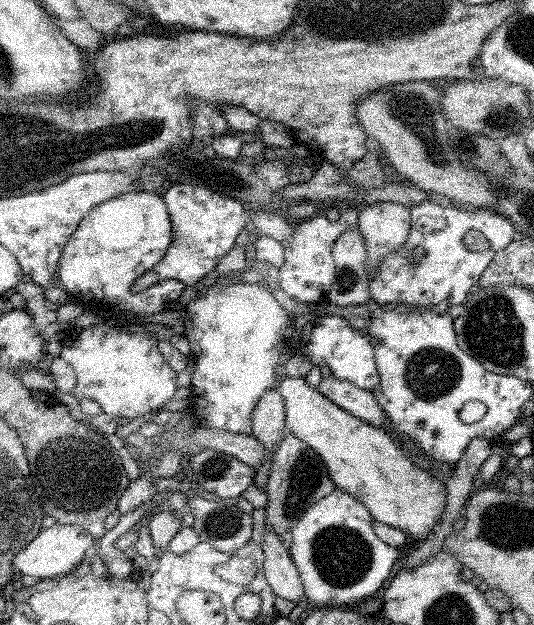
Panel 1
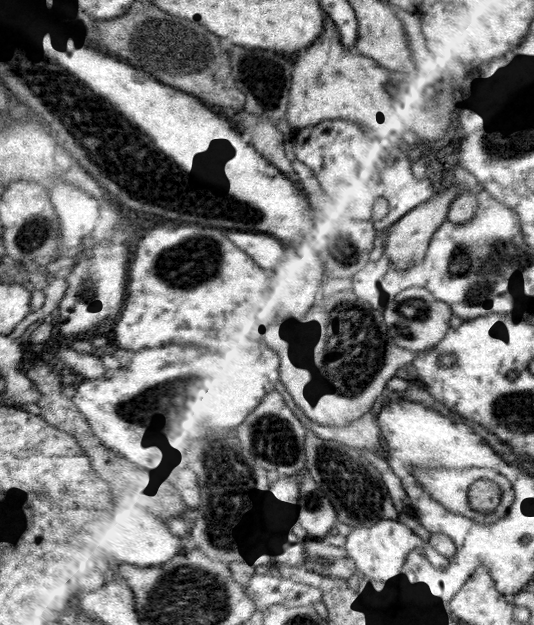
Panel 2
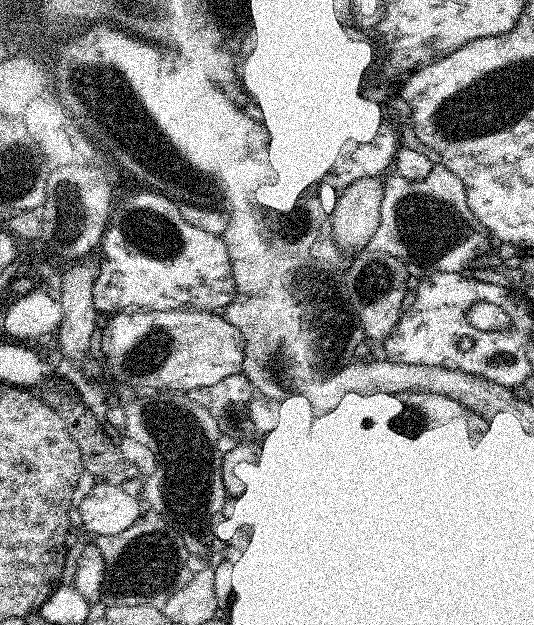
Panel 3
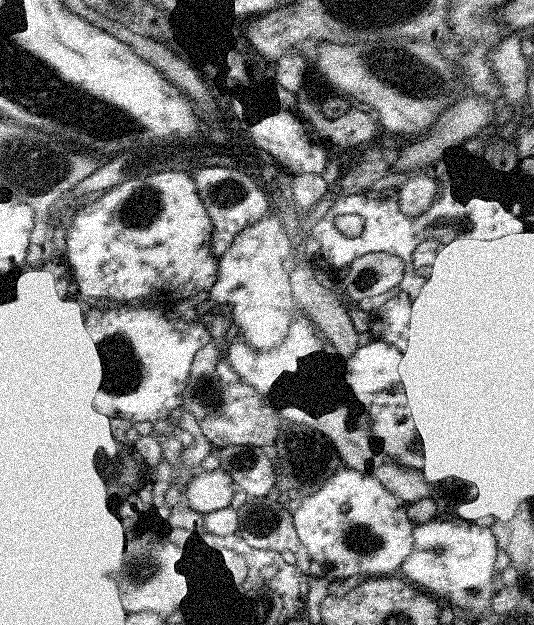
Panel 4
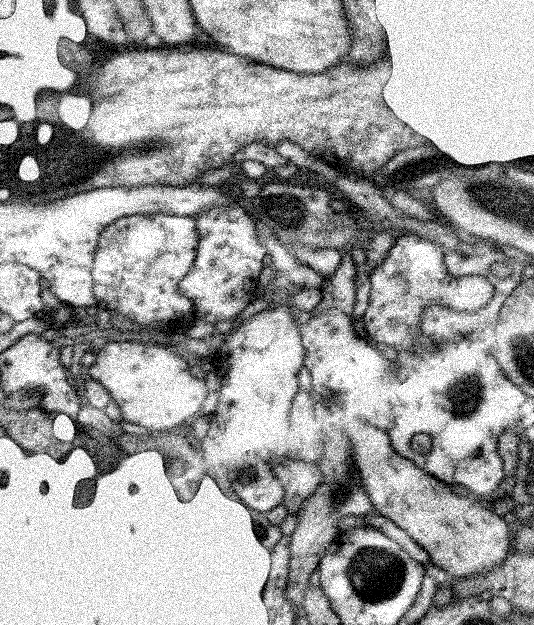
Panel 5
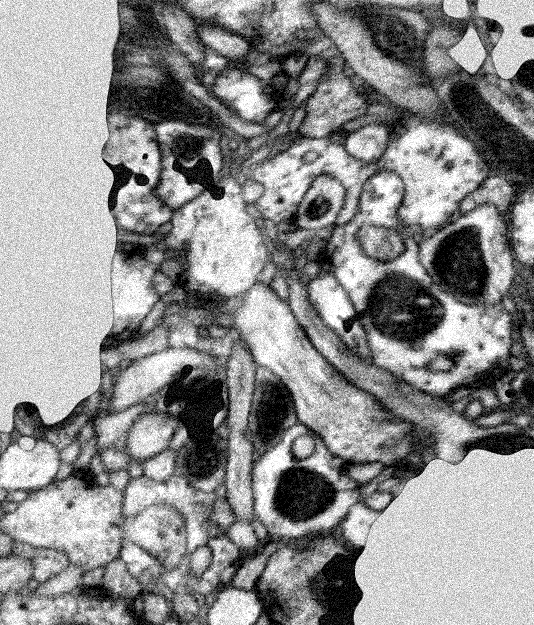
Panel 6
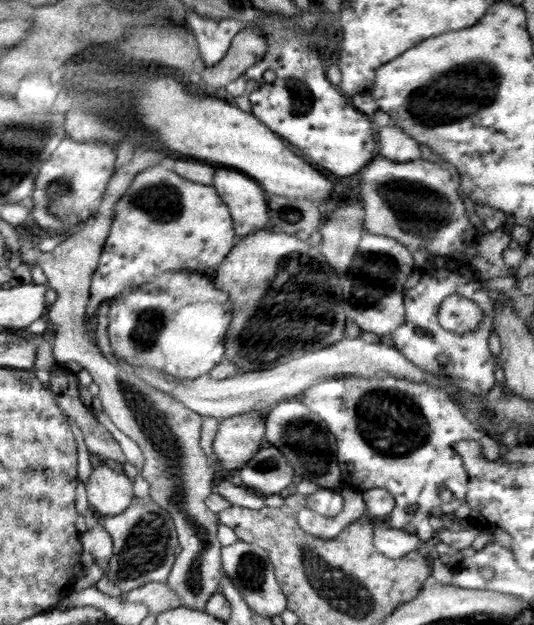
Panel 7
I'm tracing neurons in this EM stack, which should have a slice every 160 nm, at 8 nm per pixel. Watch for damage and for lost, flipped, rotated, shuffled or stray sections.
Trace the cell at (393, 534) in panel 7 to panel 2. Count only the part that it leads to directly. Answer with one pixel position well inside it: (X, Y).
(479, 604)

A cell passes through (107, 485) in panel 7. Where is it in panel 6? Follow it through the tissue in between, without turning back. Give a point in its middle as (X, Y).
(28, 465)

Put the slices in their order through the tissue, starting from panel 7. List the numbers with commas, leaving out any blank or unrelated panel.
7, 3, 2, 4, 6, 1, 5

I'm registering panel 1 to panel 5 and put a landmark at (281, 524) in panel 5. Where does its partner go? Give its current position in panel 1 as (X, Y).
(249, 510)

